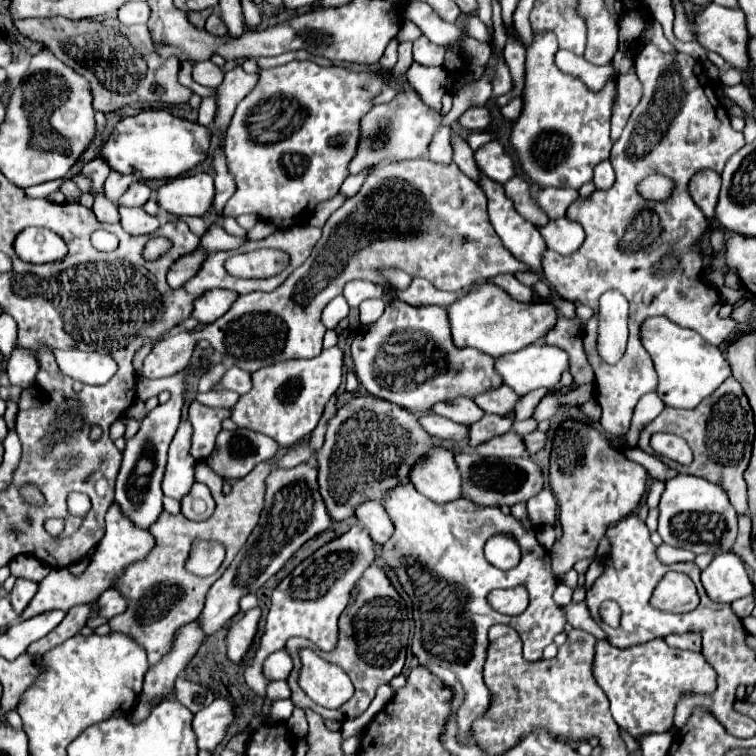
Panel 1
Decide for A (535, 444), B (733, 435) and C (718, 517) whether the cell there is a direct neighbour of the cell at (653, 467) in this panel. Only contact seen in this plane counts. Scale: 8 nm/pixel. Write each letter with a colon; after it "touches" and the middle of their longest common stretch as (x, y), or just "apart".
A: apart
B: touches (646, 452)
C: touches (671, 477)

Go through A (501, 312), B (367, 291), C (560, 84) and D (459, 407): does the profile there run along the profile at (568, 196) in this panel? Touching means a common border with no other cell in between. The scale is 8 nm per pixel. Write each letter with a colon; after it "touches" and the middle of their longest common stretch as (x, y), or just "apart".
A: apart
B: apart
C: touches (555, 187)
D: apart

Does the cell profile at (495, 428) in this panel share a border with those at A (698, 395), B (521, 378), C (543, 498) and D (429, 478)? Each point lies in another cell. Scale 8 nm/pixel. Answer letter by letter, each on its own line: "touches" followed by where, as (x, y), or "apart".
A: apart
B: apart
C: apart
D: apart

